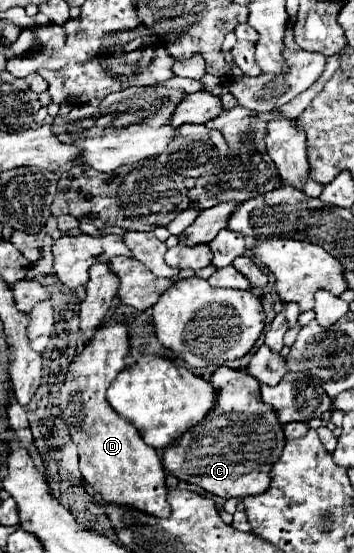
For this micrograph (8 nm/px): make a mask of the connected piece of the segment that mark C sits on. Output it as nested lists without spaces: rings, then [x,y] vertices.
[[[219,367],[211,375],[211,385],[217,389],[217,401],[211,409],[213,417],[237,413],[239,419],[235,419],[227,427],[211,429],[211,413],[207,413],[201,423],[193,425],[165,449],[163,465],[177,479],[199,485],[201,489],[225,499],[259,495],[271,485],[269,471],[281,457],[281,451],[285,447],[285,435],[283,425],[279,423],[279,415],[271,405],[265,405],[261,401],[259,381],[245,369]]]

